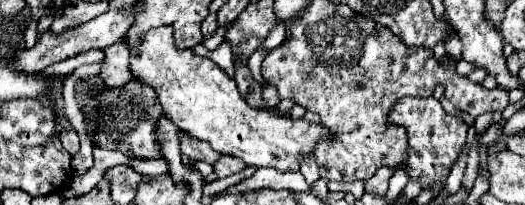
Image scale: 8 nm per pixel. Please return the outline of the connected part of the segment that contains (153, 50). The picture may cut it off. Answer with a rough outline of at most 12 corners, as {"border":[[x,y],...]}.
{"border":[[171,26],[131,48],[183,132],[249,166],[299,170],[331,132],[255,110]]}

